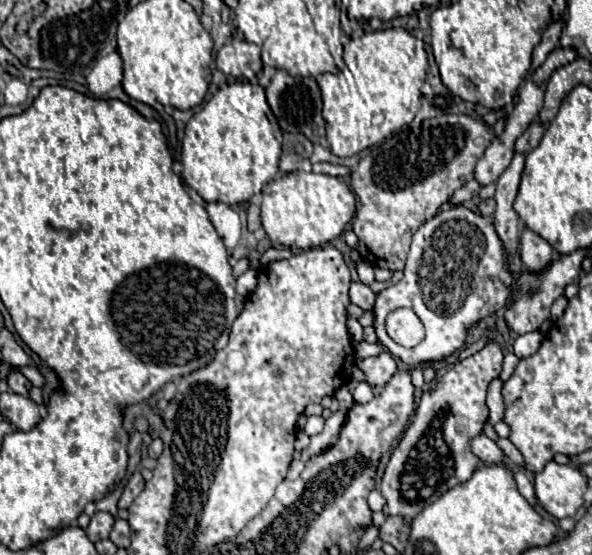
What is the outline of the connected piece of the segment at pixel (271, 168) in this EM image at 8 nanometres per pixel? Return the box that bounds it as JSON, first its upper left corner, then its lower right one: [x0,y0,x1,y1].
[183,82,283,206]

